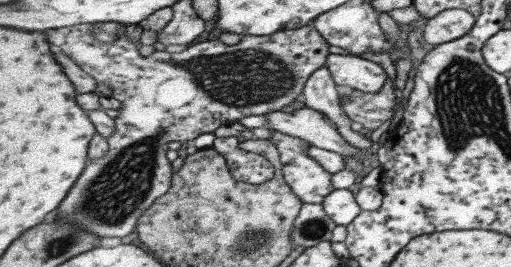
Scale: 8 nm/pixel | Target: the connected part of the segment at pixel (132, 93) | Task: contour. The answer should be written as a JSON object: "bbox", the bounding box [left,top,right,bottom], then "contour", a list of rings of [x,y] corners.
{"bbox":[47,23,331,237],"contour":[[[83,23],[51,29],[47,31],[47,41],[59,45],[59,51],[65,52],[85,73],[89,73],[99,85],[102,96],[113,97],[121,103],[115,119],[117,130],[109,138],[107,157],[91,161],[87,173],[77,181],[75,189],[59,217],[65,221],[75,221],[85,225],[84,230],[93,231],[101,237],[127,237],[137,231],[139,220],[159,198],[166,196],[172,187],[171,161],[167,159],[171,141],[192,141],[203,133],[215,133],[223,125],[238,122],[250,115],[266,115],[283,110],[295,100],[302,100],[307,83],[319,69],[327,65],[327,55],[331,53],[330,42],[311,23],[306,26],[283,30],[273,36],[242,36],[235,45],[225,45],[212,37],[198,42],[178,53],[167,51],[154,52],[148,57],[141,57],[137,45],[127,39],[124,31],[113,43],[99,41],[94,35],[99,32],[100,24]]]}

